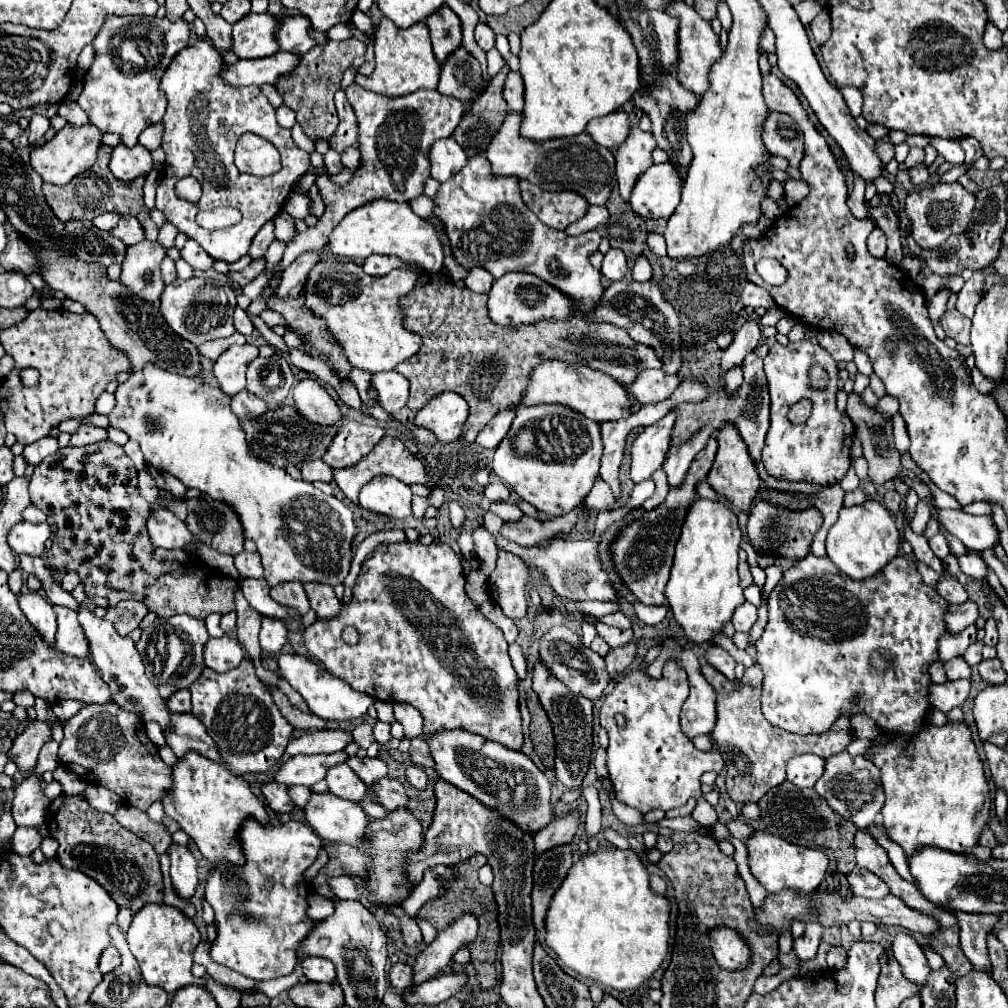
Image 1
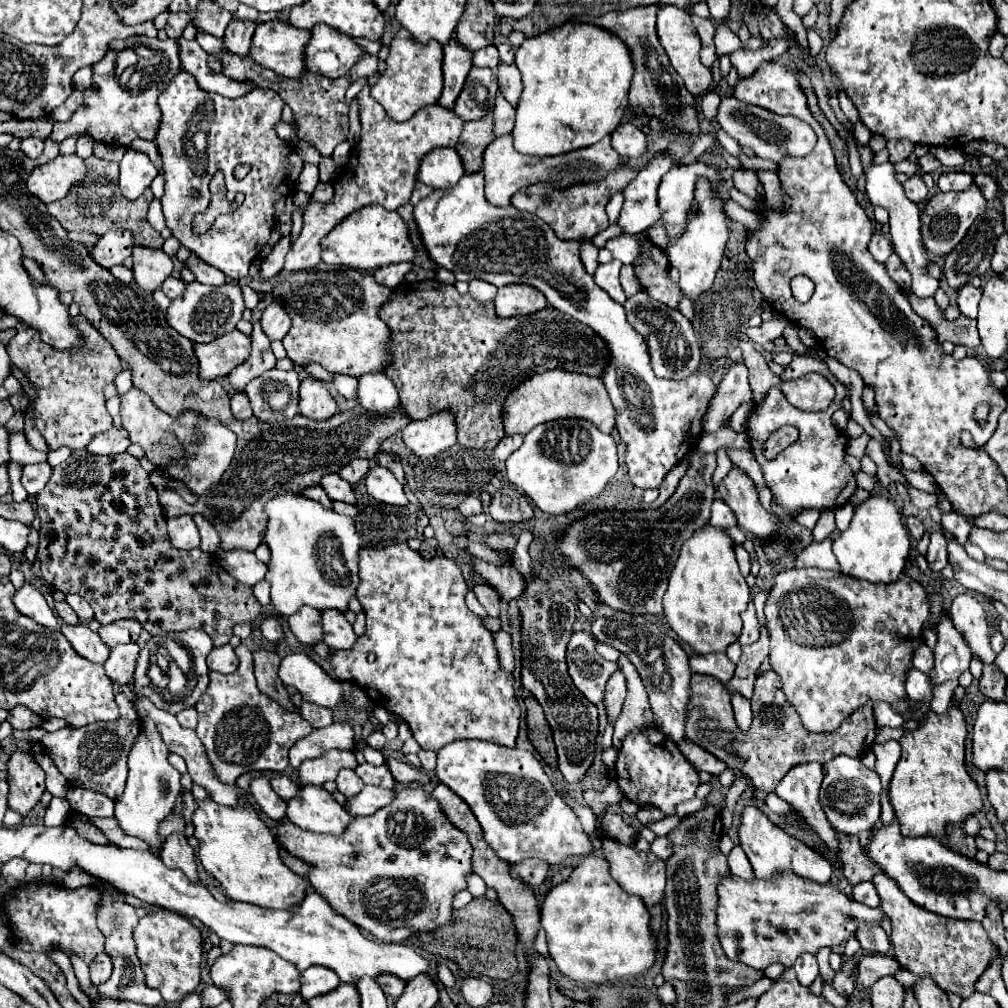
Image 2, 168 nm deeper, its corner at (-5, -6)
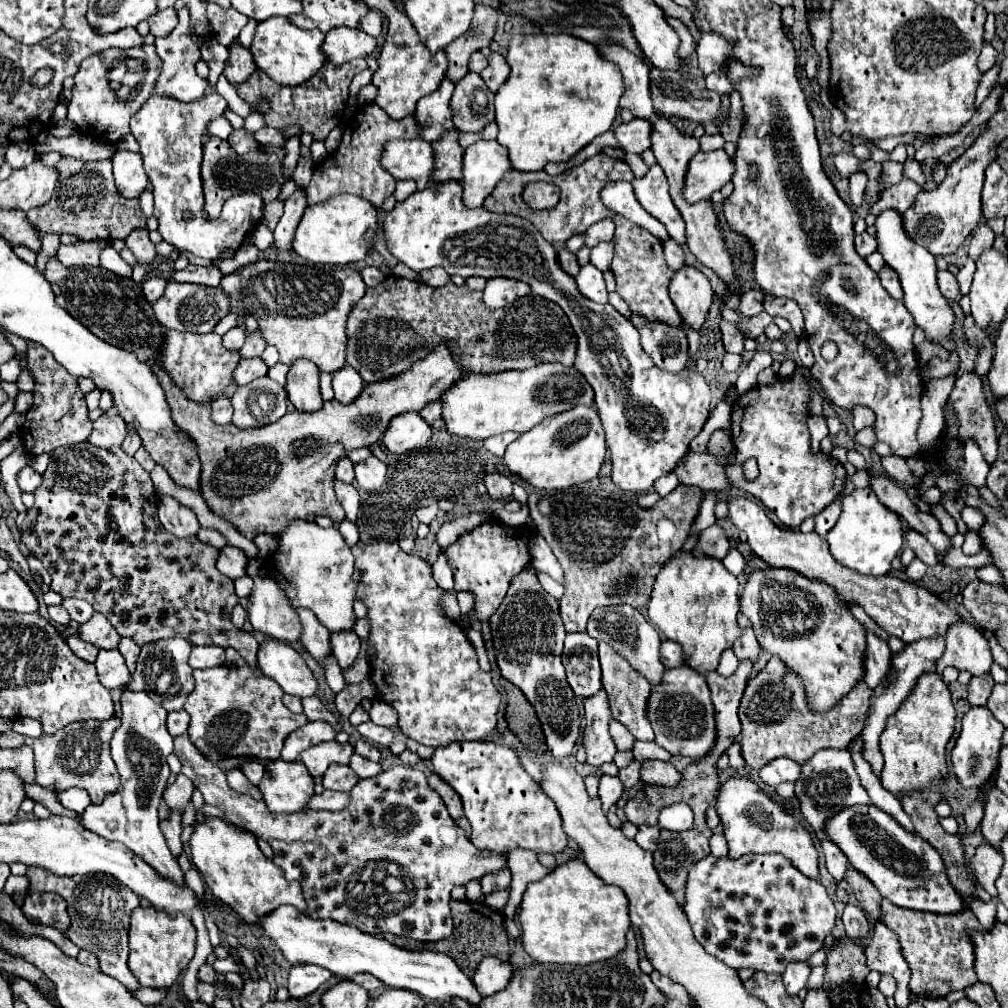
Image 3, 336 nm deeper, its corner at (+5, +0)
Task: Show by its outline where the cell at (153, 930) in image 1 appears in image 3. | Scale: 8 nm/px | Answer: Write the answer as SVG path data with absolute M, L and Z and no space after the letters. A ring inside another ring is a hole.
M153 906L135 908L129 926L129 968L141 986L171 988L195 954L195 936L195 926L185 914L169 918Z

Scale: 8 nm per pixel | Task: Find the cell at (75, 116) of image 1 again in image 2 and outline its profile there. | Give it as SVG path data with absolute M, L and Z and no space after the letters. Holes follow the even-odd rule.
M83 134L83 136L79 138L79 142L77 142L77 156L79 156L79 158L87 158L87 156L91 154L91 148L93 148L93 146L89 146L89 144L95 144L95 140L93 140L91 136Z

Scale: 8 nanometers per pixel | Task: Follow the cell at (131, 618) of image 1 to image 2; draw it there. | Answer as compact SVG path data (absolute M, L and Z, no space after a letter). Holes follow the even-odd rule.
M117 620L99 628L99 636L109 648L117 644L135 642L139 638L139 632L141 632L141 624L137 620Z

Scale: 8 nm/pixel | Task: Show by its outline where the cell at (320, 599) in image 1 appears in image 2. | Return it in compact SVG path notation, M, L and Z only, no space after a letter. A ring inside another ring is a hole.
M323 610L321 616L323 616L325 644L331 650L351 650L357 642L357 636L353 632L353 626L345 620L345 616L335 610Z

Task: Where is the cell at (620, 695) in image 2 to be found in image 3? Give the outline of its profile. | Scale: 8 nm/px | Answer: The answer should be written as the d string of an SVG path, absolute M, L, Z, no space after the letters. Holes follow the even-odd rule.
M605 690L585 698L585 718L587 728L583 734L583 746L587 748L587 762L591 766L613 762L617 748L609 736L609 722L613 720L613 714Z

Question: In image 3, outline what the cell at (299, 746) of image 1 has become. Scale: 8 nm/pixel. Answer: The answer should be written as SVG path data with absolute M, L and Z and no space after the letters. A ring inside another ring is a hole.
M315 720L315 722L307 722L305 726L301 726L299 730L295 730L293 734L289 734L289 738L285 738L285 746L281 750L281 758L285 762L295 762L299 760L299 754L319 742L327 742L327 740L335 740L335 730L331 724L323 722L323 720Z

